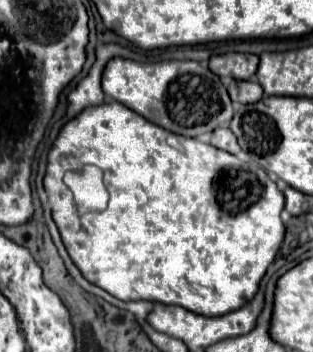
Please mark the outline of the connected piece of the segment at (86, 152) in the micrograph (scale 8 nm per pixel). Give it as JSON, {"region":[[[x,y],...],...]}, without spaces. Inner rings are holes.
{"region":[[[119,102],[91,106],[63,126],[49,152],[43,182],[53,220],[57,222],[71,260],[89,282],[119,300],[175,304],[201,316],[221,316],[239,310],[257,294],[259,282],[277,256],[285,236],[285,224],[281,222],[285,198],[261,166],[243,162],[195,138],[177,136],[147,122]],[[86,165],[103,170],[105,186],[111,196],[105,212],[79,214],[75,197],[63,184],[63,174],[67,170]]]}

